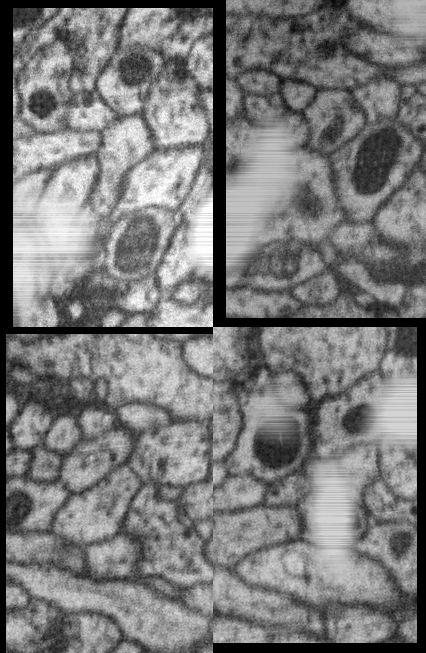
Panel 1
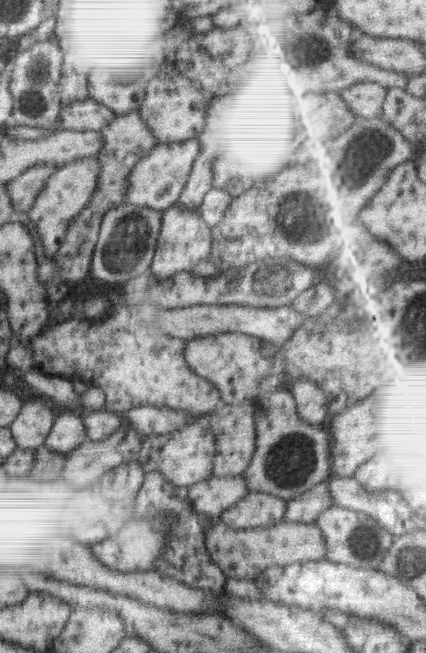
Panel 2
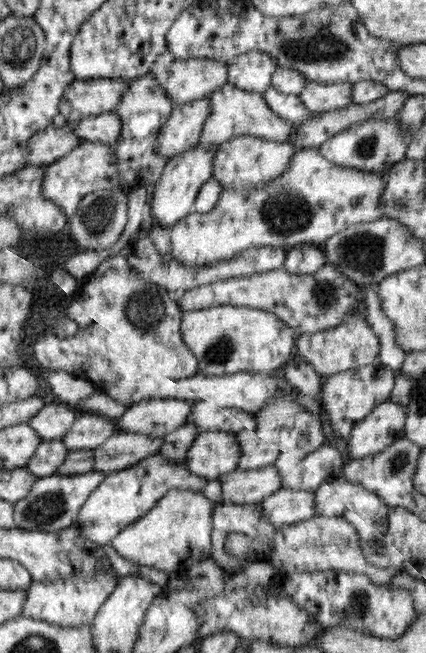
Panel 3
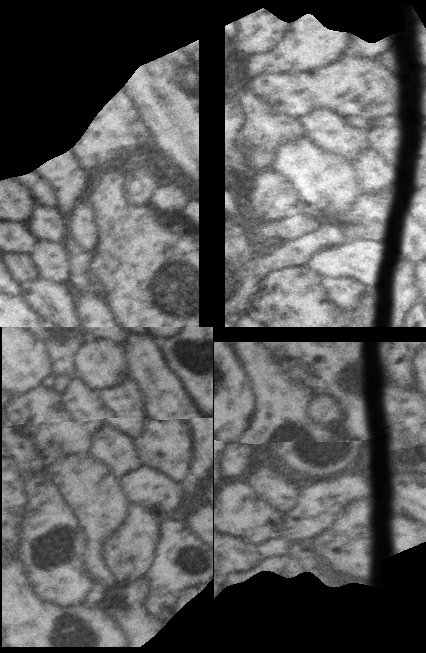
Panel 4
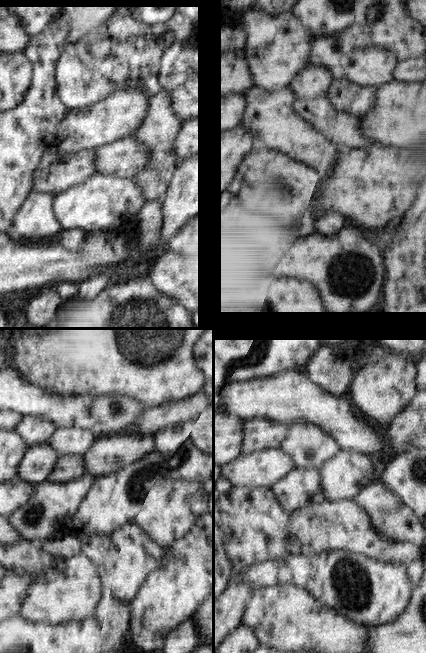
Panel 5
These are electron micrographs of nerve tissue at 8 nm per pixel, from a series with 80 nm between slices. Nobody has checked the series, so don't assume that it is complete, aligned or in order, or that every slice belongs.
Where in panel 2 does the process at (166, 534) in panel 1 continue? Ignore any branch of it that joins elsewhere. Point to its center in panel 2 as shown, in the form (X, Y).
(185, 559)

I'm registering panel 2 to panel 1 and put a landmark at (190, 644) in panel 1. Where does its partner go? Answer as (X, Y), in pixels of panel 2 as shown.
(189, 645)

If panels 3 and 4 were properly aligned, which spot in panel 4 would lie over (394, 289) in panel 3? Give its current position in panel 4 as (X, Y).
(363, 504)

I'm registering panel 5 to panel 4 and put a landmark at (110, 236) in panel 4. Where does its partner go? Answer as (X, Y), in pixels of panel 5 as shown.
(71, 376)

